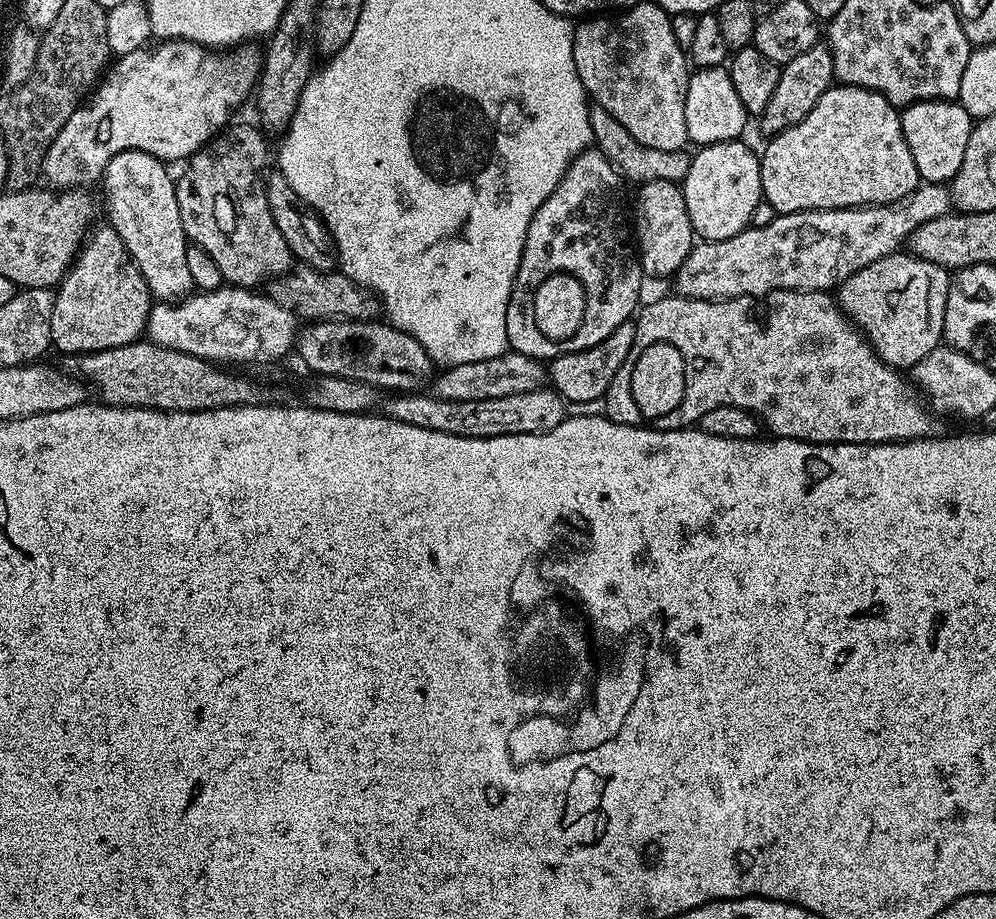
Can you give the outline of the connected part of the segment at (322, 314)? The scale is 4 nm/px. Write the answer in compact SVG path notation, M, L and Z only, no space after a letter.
M307 266L297 267L285 272L283 276L275 277L267 285L266 292L278 306L295 314L301 321L308 320L307 322L368 322L375 317L372 315L378 309L377 297L365 295L347 276L315 272Z

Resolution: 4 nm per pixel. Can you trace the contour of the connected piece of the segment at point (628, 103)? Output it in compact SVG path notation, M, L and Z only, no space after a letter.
M636 2L619 14L600 14L595 18L581 19L572 33L572 45L578 78L595 107L606 110L606 114L626 126L626 130L630 130L632 137L642 142L642 146L678 152L689 143L686 130L686 86L690 75L690 60L678 38L674 38L669 12L659 8L655 2Z

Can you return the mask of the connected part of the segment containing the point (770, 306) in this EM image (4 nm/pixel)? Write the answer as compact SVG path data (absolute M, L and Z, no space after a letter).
M785 290L770 292L767 296L759 298L739 296L733 300L687 300L685 296L669 294L661 300L654 301L653 304L645 303L634 320L636 326L634 346L630 346L630 354L626 354L626 362L622 362L618 374L614 374L614 382L610 382L604 395L605 413L608 419L619 424L640 426L645 422L659 421L656 420L659 416L668 416L667 427L683 428L699 422L702 414L706 414L706 410L714 410L718 406L738 406L749 414L755 414L757 417L764 416L769 430L772 431L769 433L773 437L785 440L805 440L811 444L894 444L902 440L918 440L927 437L931 433L928 431L932 428L933 413L926 407L921 393L909 381L908 385L900 377L903 375L897 369L882 363L876 357L876 352L863 332L844 315L844 309L839 303L833 297L831 300L830 297L828 292Z

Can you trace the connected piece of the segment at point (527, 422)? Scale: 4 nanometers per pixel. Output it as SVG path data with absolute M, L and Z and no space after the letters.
M537 390L514 394L506 398L479 400L478 402L450 402L437 400L431 395L408 394L390 409L393 417L408 424L433 428L451 436L509 436L510 434L536 434L554 430L566 419L566 402L554 390Z

